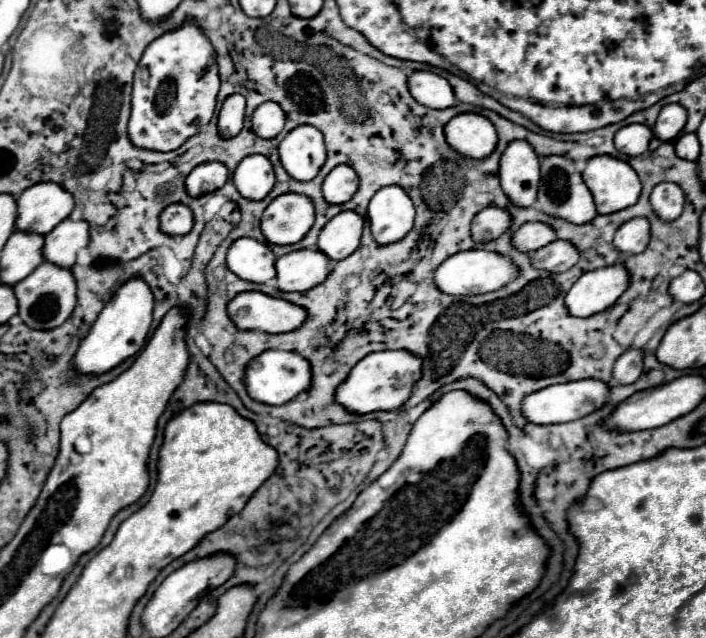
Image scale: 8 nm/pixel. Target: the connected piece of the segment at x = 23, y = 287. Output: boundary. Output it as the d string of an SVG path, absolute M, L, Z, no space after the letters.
M42 262L30 276L14 286L18 298L18 316L38 330L50 330L66 322L66 318L76 308L76 278L68 268L60 268L52 262Z

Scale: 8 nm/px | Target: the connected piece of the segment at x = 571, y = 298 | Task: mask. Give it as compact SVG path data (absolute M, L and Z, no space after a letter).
M618 262L586 272L566 294L566 308L572 316L592 316L610 308L630 286L630 270Z

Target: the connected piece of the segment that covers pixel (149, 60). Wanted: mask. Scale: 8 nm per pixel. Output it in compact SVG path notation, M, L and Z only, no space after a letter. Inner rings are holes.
M186 18L178 28L152 40L134 72L132 116L128 136L132 144L148 150L170 152L184 144L198 128L206 126L216 108L220 88L216 52L204 30Z

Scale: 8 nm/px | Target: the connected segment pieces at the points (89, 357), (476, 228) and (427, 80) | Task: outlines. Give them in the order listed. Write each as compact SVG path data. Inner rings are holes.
M134 276L126 280L112 300L104 306L100 312L96 324L90 328L88 336L82 340L76 356L74 356L74 368L84 374L102 374L114 366L118 366L128 356L136 354L150 330L152 324L152 312L154 312L154 294L148 286L148 282L140 276Z
M488 206L476 214L472 222L472 236L478 242L490 242L502 236L510 228L510 222L512 222L512 216L508 210L498 206Z
M416 70L408 74L408 90L418 104L428 108L448 108L456 104L452 86L438 74L428 70Z

